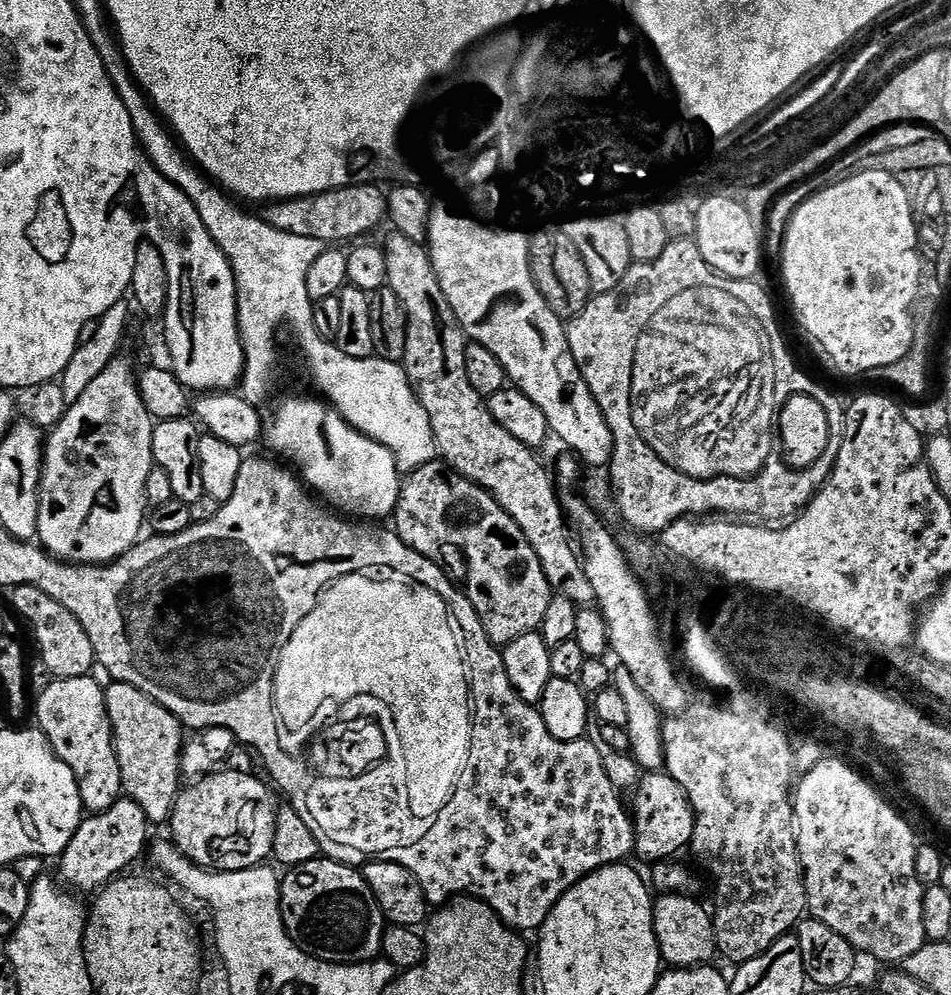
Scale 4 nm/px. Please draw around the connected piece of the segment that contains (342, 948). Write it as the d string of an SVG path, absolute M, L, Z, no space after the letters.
M317 858L290 867L289 874L280 882L280 909L288 937L306 954L331 964L365 964L381 955L386 921L370 886L364 881L363 871L336 860Z

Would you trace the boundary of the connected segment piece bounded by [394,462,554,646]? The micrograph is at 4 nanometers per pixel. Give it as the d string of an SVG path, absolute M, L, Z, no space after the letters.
M443 462L423 464L403 477L395 520L394 531L408 548L433 560L453 581L462 585L464 595L478 610L478 618L482 618L482 626L492 644L503 646L514 642L514 638L522 638L522 634L539 629L542 618L546 618L546 606L550 606L554 595L544 573L544 564L534 546L530 546L526 534L522 534L518 522L502 510L485 488L465 480Z

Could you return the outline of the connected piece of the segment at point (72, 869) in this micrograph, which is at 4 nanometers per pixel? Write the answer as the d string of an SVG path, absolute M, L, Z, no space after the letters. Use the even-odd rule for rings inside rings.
M122 798L110 806L110 810L102 810L85 815L81 820L74 838L70 838L70 846L60 853L60 876L61 885L80 892L92 892L111 884L117 879L140 855L145 855L150 844L150 825L146 814L142 812L142 806L138 802ZM69 884L69 886L67 885ZM72 887L72 888L71 888ZM80 891L80 892L79 892Z

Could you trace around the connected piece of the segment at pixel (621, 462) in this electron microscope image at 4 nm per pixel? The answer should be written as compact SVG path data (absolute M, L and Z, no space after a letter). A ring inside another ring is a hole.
M676 238L663 251L662 258L649 264L633 263L626 278L622 278L622 282L614 286L614 290L593 295L582 314L567 321L570 354L574 354L574 362L582 378L586 386L590 386L590 394L594 394L594 402L598 402L598 410L602 410L606 426L610 426L610 481L621 519L627 527L641 534L661 534L672 523L684 517L708 518L713 514L727 514L732 518L761 516L764 519L761 521L764 522L780 522L785 518L795 517L816 497L820 487L816 476L820 476L820 472L830 475L832 467L836 465L840 441L844 438L845 401L840 401L830 389L815 384L792 361L784 332L776 321L772 296L760 282L756 278L730 278L721 272L715 272L706 262L706 258L702 258L702 250L698 250L695 239ZM698 286L715 286L718 290L726 290L727 293L733 293L735 297L747 301L766 322L767 329L771 329L778 366L774 414L782 414L783 407L792 395L813 396L825 407L826 418L829 419L829 442L825 453L818 458L816 472L812 472L812 476L800 476L800 480L796 480L796 471L790 467L788 461L774 454L766 461L764 469L749 480L733 476L719 476L709 480L690 478L674 470L674 466L662 462L662 458L658 458L658 454L654 454L654 450L646 446L646 438L638 434L632 409L632 375L638 338L642 338L642 334L650 326L650 318L654 318L654 314L658 314L658 310L662 310L662 306L666 306L670 298L682 294L682 290L694 290Z

